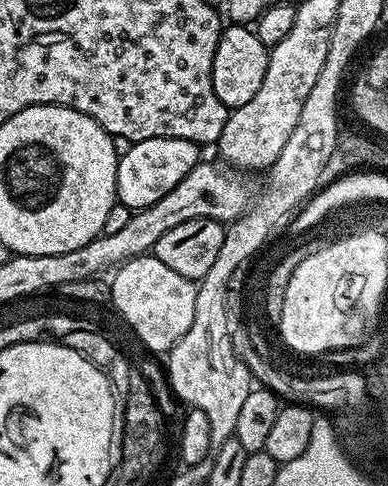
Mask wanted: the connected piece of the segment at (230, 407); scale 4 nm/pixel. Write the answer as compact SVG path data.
M246 231L242 237L224 237L223 246L220 247L219 257L216 259L208 273L197 282L196 315L192 315L192 327L168 351L164 361L167 377L174 388L174 396L179 402L185 403L190 409L199 409L208 415L208 431L212 431L211 446L217 447L233 438L236 431L236 418L244 407L244 399L248 399L252 388L252 374L245 360L234 350L234 341L230 338L230 276L267 242L264 240L264 231Z

